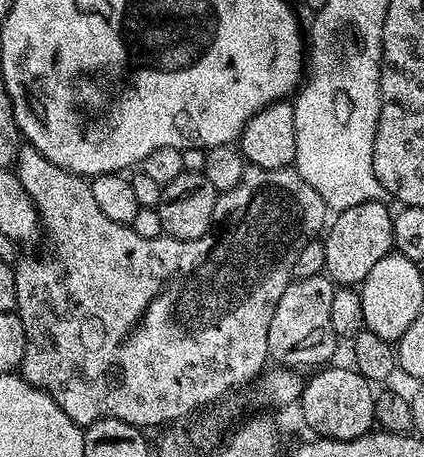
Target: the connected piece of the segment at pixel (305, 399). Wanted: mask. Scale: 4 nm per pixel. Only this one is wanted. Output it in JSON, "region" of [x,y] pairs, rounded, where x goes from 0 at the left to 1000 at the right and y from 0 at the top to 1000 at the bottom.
{"region":[[[764,803],[745,816],[736,827],[717,834],[717,853],[708,858],[708,875],[703,880],[703,897],[717,910],[717,921],[731,937],[745,945],[743,954],[755,961],[776,965],[823,965],[825,961],[844,961],[854,952],[880,945],[884,923],[884,873],[889,862],[877,856],[882,851],[880,836],[866,834],[851,816],[840,814],[837,805],[821,807],[783,807],[785,803]]]}

